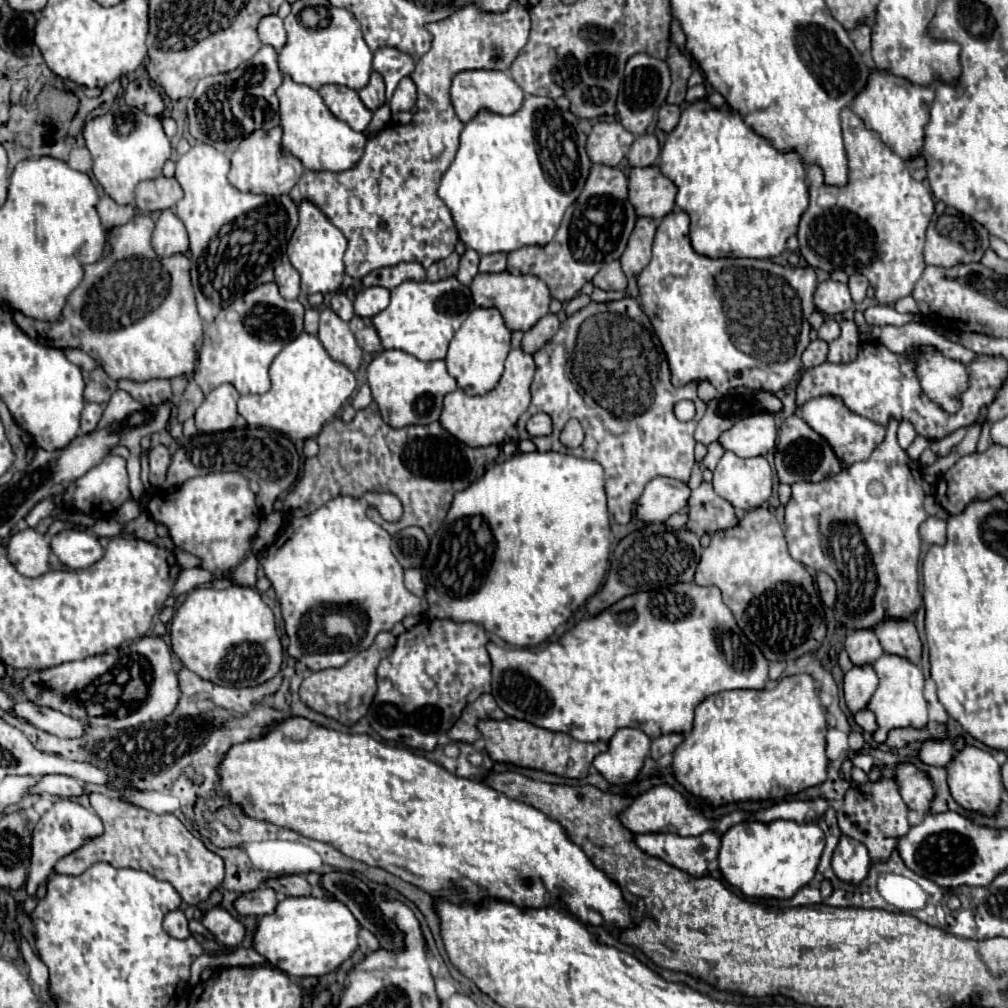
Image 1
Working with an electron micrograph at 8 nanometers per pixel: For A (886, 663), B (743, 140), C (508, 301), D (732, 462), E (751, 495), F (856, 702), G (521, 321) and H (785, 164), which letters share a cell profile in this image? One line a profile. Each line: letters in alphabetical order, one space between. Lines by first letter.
A
B H
C G
D E
F

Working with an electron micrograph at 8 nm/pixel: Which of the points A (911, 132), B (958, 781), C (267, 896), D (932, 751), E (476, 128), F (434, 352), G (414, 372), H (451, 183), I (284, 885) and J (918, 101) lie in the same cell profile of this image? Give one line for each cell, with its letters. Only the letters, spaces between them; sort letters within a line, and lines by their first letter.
A J
B
C
D
E H
F
G
I

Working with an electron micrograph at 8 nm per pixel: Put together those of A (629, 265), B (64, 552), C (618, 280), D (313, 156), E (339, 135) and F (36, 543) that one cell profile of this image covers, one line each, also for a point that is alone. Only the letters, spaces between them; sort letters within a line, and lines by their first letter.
A
B
C
D E
F

